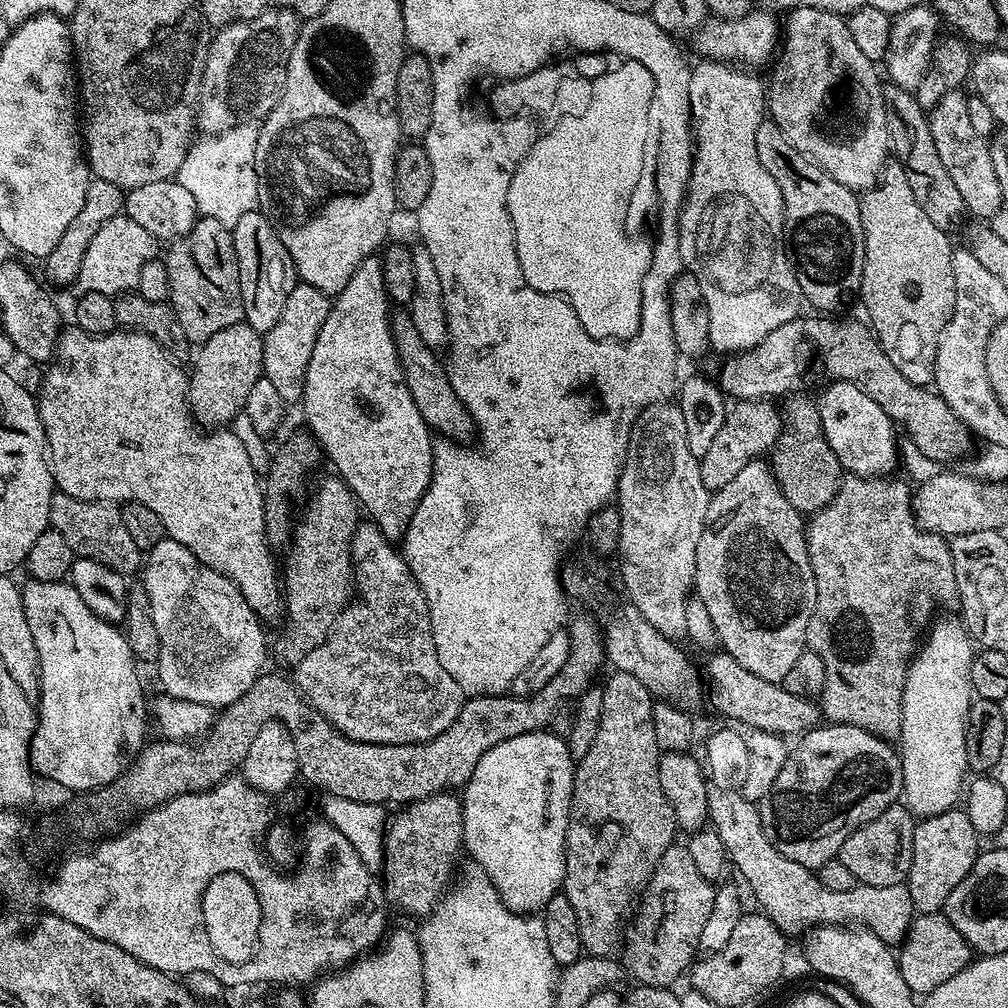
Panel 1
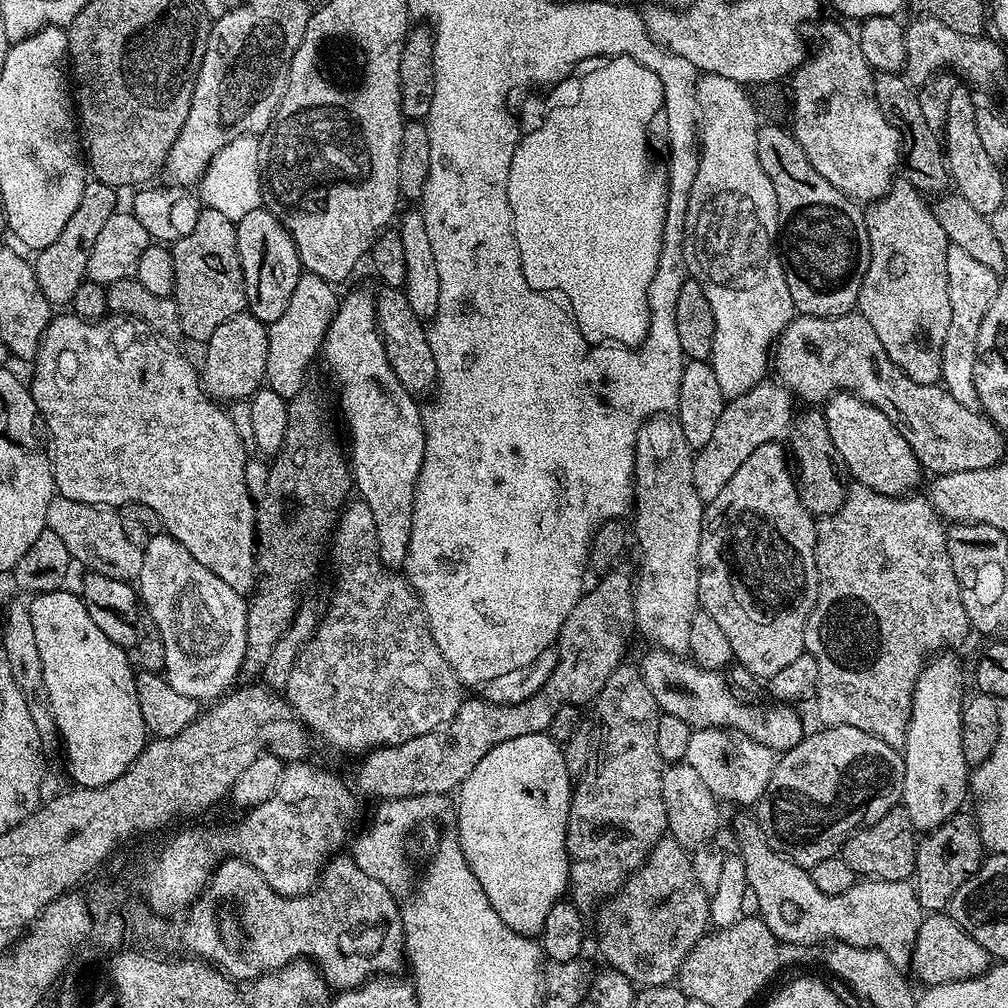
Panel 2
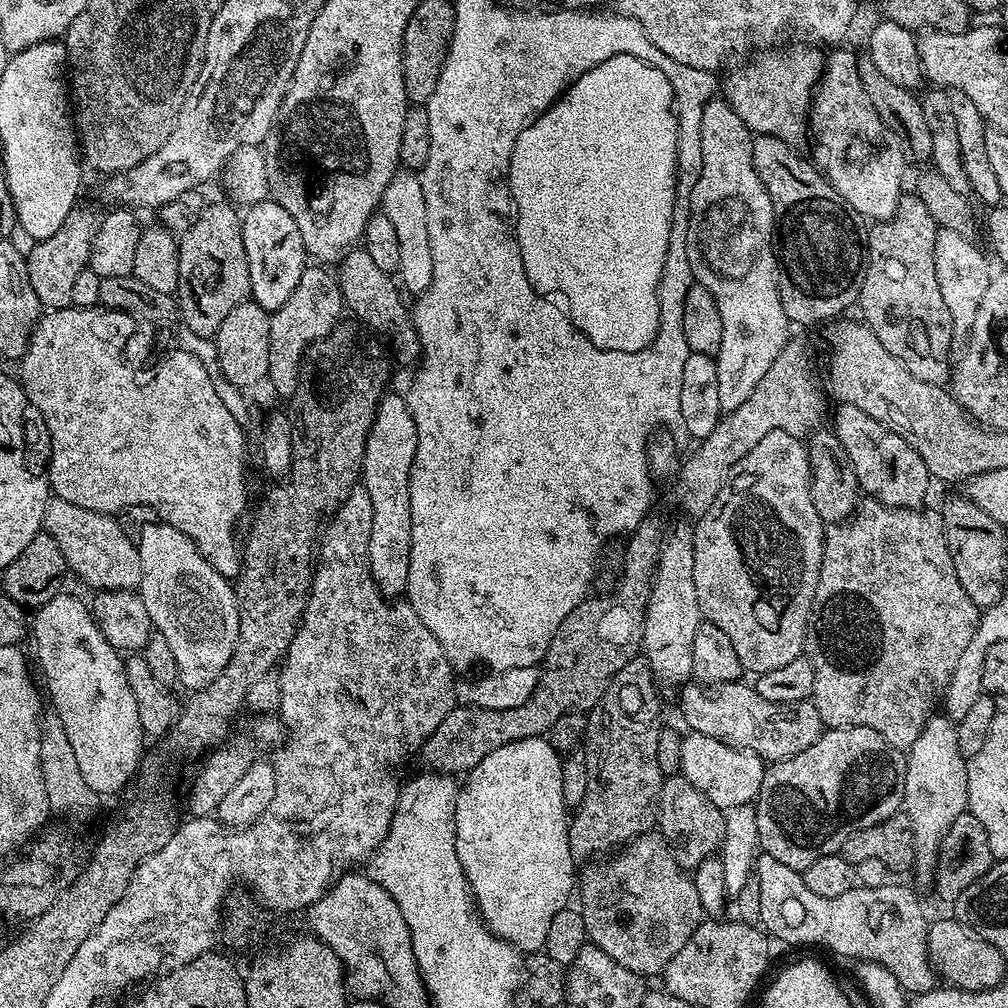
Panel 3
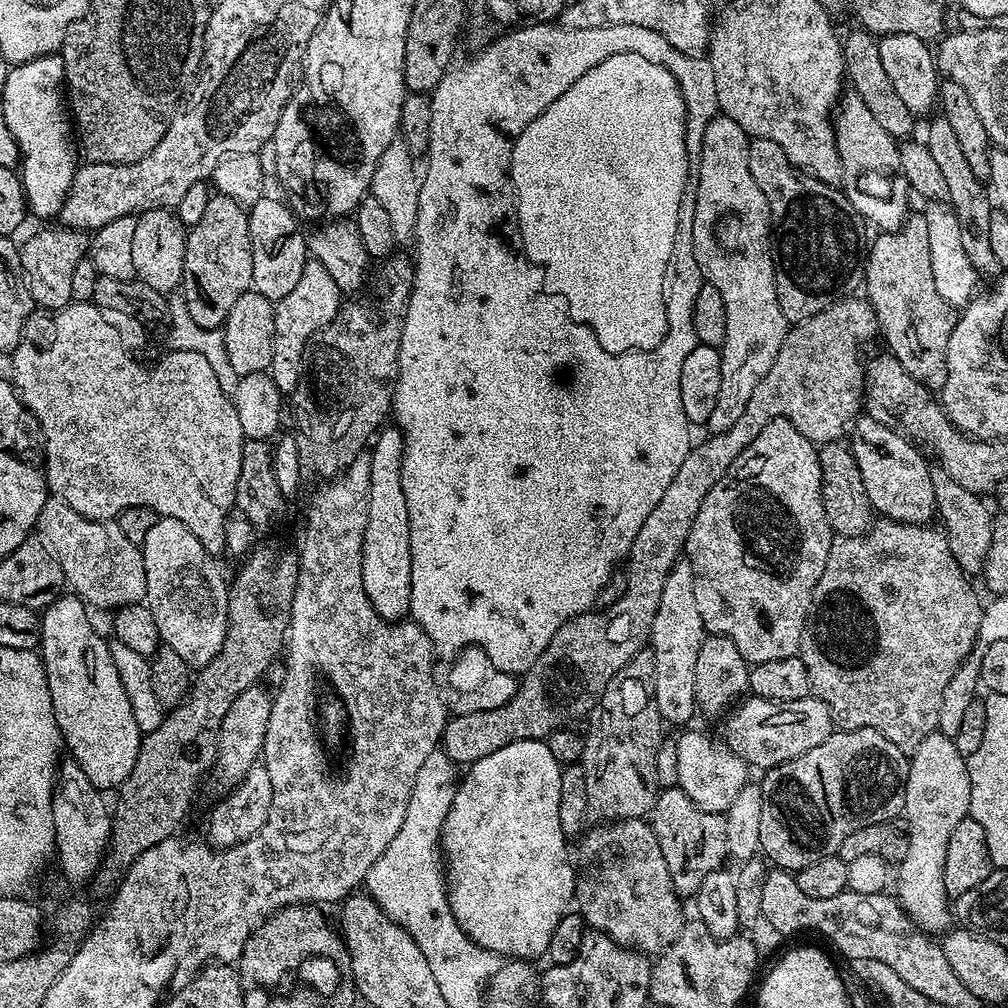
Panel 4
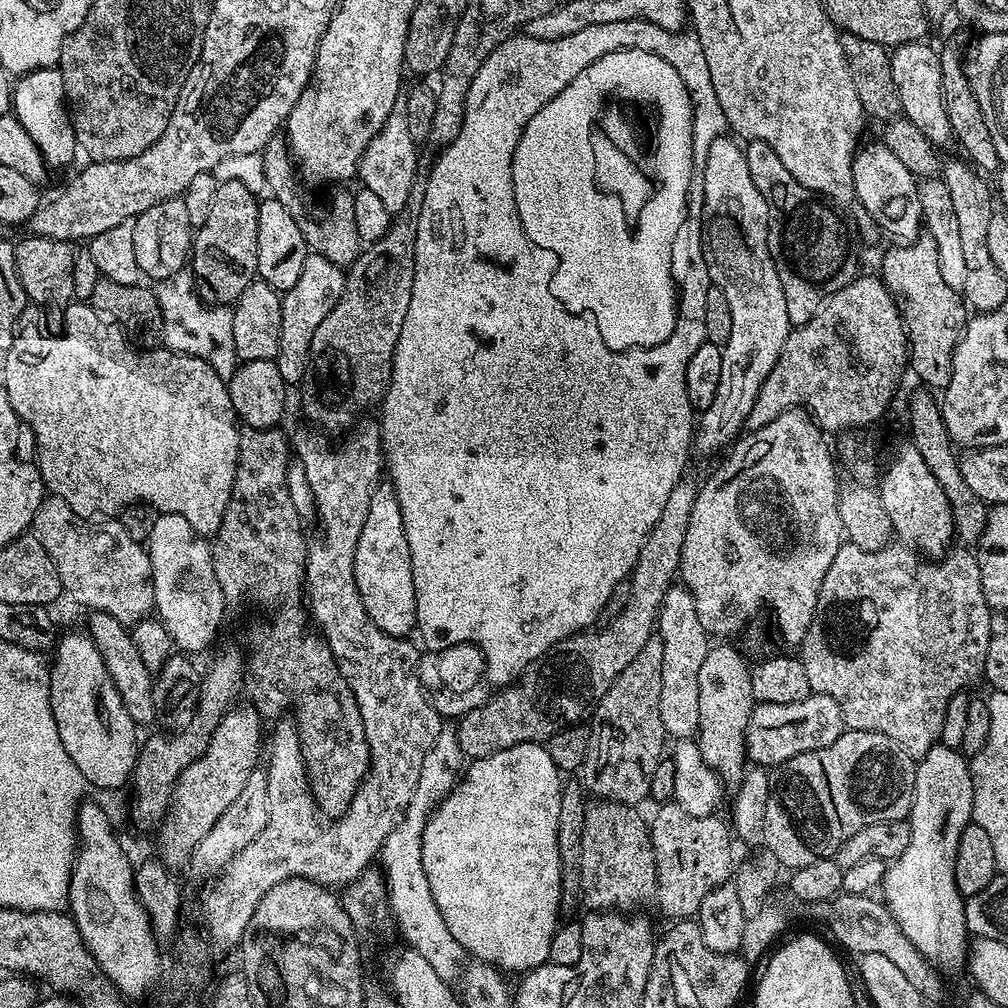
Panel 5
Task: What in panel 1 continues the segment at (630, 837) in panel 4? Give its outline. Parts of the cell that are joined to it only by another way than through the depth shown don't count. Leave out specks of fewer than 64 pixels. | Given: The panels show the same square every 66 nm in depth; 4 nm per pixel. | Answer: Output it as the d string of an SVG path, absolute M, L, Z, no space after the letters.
M674 842L662 854L654 874L648 880L648 886L642 893L642 899L638 904L638 911L634 920L640 924L656 924L653 932L636 932L632 937L627 937L623 945L622 963L629 977L636 979L635 983L640 986L658 986L659 988L672 988L675 980L680 975L689 971L694 957L697 955L702 929L706 927L706 918L710 918L710 910L714 910L716 901L716 888L713 881L702 878L698 866L694 866L694 858L690 858L690 850L680 842Z

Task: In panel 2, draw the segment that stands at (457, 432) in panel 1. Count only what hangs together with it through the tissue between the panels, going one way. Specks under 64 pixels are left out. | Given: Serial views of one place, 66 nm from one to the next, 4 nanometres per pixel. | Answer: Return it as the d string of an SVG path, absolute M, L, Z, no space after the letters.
M381 287L379 291L375 293L376 326L384 337L386 358L404 389L411 396L423 397L423 392L431 393L436 387L434 350L430 350L425 321L420 320L414 310L410 310L410 302L401 289Z

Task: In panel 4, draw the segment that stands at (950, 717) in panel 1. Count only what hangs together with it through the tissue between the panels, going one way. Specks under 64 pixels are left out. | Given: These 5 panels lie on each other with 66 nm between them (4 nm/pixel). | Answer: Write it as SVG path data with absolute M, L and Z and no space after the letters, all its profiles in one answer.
M939 730L931 732L911 753L908 761L902 815L908 821L910 850L906 850L906 858L899 861L900 873L894 876L896 899L908 912L910 919L929 934L943 933L949 927L950 897L944 885L946 842L950 842L954 826L958 826L958 822L969 815L969 806L970 774L967 759L958 754L955 739L944 736Z

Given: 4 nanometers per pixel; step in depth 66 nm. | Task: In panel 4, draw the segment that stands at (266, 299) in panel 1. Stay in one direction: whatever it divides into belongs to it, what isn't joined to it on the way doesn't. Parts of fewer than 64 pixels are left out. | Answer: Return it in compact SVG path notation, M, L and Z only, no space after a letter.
M265 194L247 209L250 250L254 258L252 288L273 302L286 298L286 294L294 290L298 278L302 278L305 262L310 259L306 232L300 229L301 221L291 207L283 199L280 200Z

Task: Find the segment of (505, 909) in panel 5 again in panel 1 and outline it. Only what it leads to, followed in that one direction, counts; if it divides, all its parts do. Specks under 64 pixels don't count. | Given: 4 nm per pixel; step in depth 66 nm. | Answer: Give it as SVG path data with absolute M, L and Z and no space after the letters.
M541 730L531 732L530 734L518 734L518 738L506 738L506 742L498 742L498 746L494 746L494 750L486 750L486 754L482 754L482 758L478 762L478 766L474 766L474 774L470 774L468 783L462 789L464 795L464 809L462 815L464 817L464 842L463 847L470 855L476 859L476 864L481 873L490 878L490 882L494 882L494 886L498 890L498 894L502 898L504 905L517 914L536 914L543 909L544 905L550 902L550 898L554 898L563 889L564 871L566 870L566 858L564 853L564 839L568 833L568 811L572 805L572 777L574 775L574 761L572 755L568 752L568 741L563 736L557 736L551 730Z

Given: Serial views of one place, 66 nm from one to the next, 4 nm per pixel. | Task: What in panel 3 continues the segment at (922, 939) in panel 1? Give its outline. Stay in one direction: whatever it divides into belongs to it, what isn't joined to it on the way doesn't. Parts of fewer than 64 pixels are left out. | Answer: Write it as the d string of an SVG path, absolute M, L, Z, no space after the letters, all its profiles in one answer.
M955 918L949 920L933 919L928 925L928 956L932 959L932 967L941 977L944 976L949 985L963 988L965 992L981 992L997 988L1005 979L1004 964L1006 957L990 942L986 942L974 930Z

